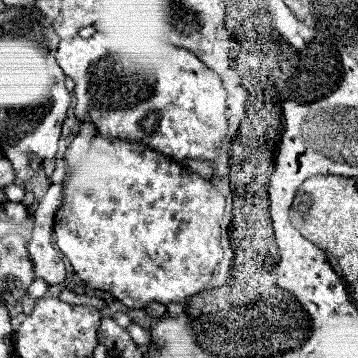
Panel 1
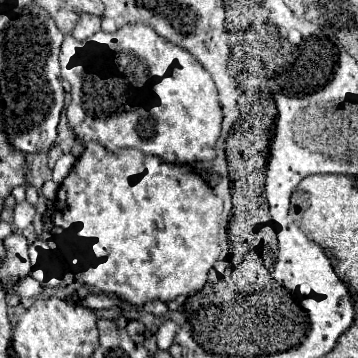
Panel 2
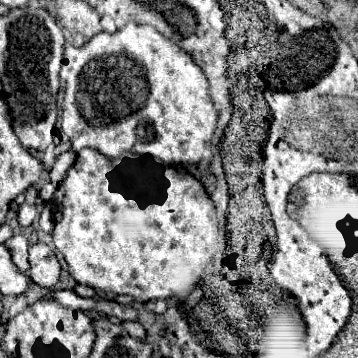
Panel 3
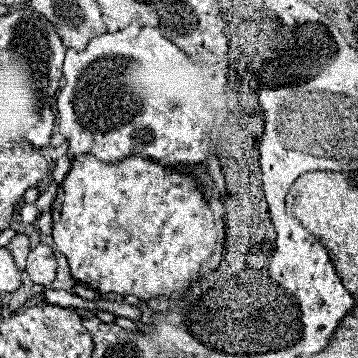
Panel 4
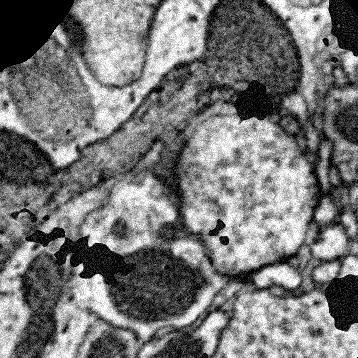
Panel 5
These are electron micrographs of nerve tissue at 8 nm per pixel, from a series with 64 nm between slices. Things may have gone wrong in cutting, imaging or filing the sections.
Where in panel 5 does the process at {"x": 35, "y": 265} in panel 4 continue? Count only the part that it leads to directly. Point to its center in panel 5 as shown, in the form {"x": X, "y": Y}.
{"x": 330, "y": 242}

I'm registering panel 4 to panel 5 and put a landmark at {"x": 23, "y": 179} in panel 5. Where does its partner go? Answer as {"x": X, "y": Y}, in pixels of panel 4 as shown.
{"x": 268, "y": 51}

